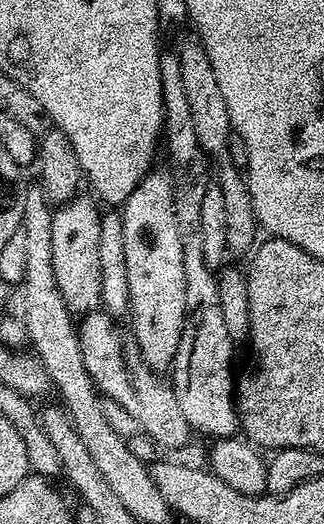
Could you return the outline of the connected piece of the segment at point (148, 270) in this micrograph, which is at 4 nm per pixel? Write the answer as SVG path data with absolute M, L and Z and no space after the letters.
M151 171L147 173L145 179L137 185L132 191L132 195L128 195L128 199L123 201L120 206L122 214L122 222L124 223L124 255L128 266L128 295L130 296L130 307L128 310L128 325L134 334L136 343L142 352L144 363L148 363L148 367L155 371L169 370L174 363L174 356L180 347L180 335L184 331L184 291L186 284L184 283L184 247L180 247L180 235L176 232L176 211L172 211L172 183L170 182L169 172Z

